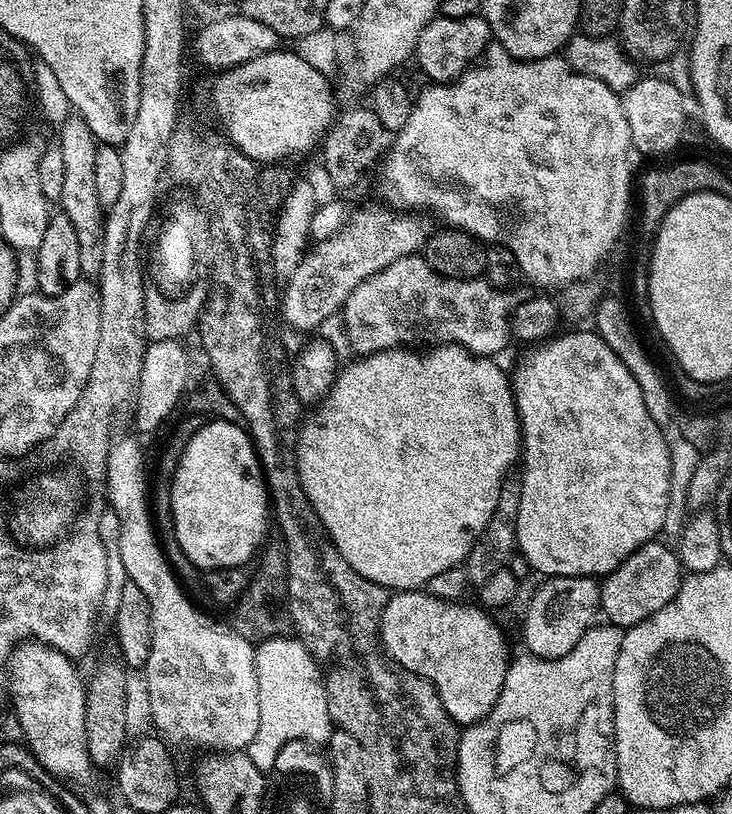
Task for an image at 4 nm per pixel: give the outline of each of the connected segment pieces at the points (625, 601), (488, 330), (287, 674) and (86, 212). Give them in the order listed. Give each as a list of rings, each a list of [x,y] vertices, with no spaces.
[[[655,539],[642,545],[599,581],[599,611],[602,616],[604,614],[603,619],[607,623],[625,630],[633,628],[638,622],[658,614],[658,610],[662,610],[662,606],[669,604],[678,594],[682,579],[680,560],[669,545],[667,548],[660,543],[659,539]]]
[[[423,255],[398,258],[398,262],[390,262],[390,266],[367,276],[346,298],[342,309],[345,334],[351,351],[361,357],[397,347],[401,343],[401,324],[408,339],[405,341],[412,342],[417,328],[436,344],[456,344],[475,356],[492,358],[510,341],[511,314],[530,295],[529,289],[524,288],[495,288],[484,278],[451,280],[439,276]]]
[[[288,639],[267,640],[255,645],[258,674],[258,734],[254,734],[246,751],[254,766],[258,766],[258,770],[263,773],[267,773],[273,767],[275,756],[291,740],[304,740],[313,746],[324,746],[331,740],[334,731],[321,665],[301,640]]]
[[[79,114],[69,115],[59,132],[58,147],[62,150],[62,158],[66,162],[66,175],[64,175],[64,185],[58,204],[66,214],[66,218],[70,218],[74,231],[78,233],[81,273],[85,277],[96,278],[99,277],[102,266],[106,219],[106,209],[98,202],[98,185],[94,182],[94,158],[98,141],[96,135],[88,129],[86,122]]]

